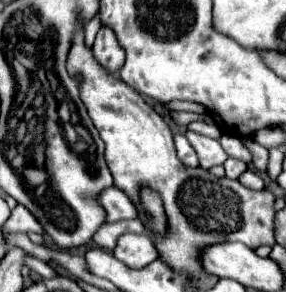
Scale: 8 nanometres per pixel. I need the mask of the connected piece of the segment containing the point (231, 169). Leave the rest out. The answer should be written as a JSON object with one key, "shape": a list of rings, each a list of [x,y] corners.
{"shape":[[[226,159],[226,161],[224,161],[224,169],[226,169],[226,177],[238,179],[248,167],[246,167],[246,163],[242,163],[240,159]]]}

